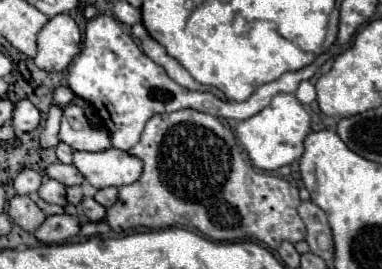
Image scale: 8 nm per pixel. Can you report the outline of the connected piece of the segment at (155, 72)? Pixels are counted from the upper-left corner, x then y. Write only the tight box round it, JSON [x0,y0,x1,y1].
[68,16,330,150]

